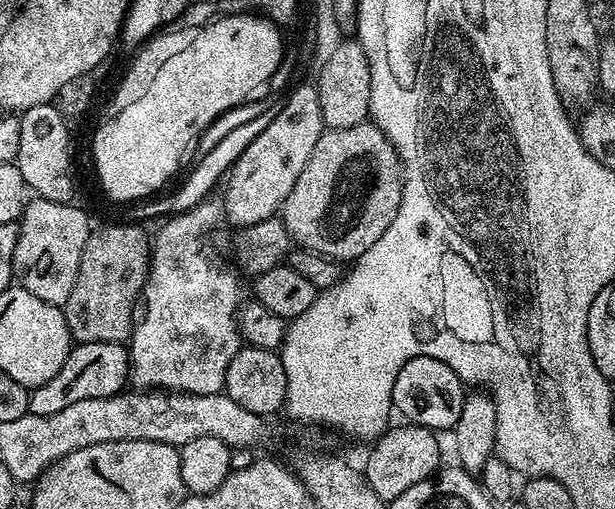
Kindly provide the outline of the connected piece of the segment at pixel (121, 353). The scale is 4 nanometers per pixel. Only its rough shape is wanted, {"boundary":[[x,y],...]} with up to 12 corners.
{"boundary":[[124,343],[70,347],[63,370],[30,391],[34,416],[130,383]]}

